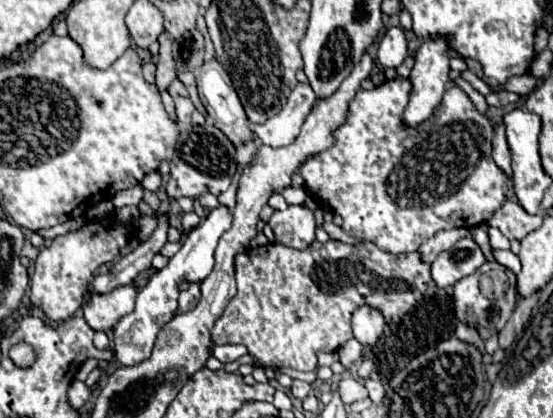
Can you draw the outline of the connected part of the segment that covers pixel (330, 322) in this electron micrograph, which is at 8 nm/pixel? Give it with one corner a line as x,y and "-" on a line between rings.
330,240
328,244
314,242
306,250
286,248
282,244
266,244
258,248
248,248
236,254
236,282
238,292
226,306
224,314
216,320
212,328
214,344
242,344
248,354
254,358
256,366
266,368
296,368
296,370
316,370
320,352
334,352
346,340
352,338
350,316
362,306
370,304
384,312
384,318
390,322
400,322
400,318
416,306
430,280
430,266
422,266
418,252
410,254
386,254
378,250
372,242
362,242
358,246
350,246
338,240

